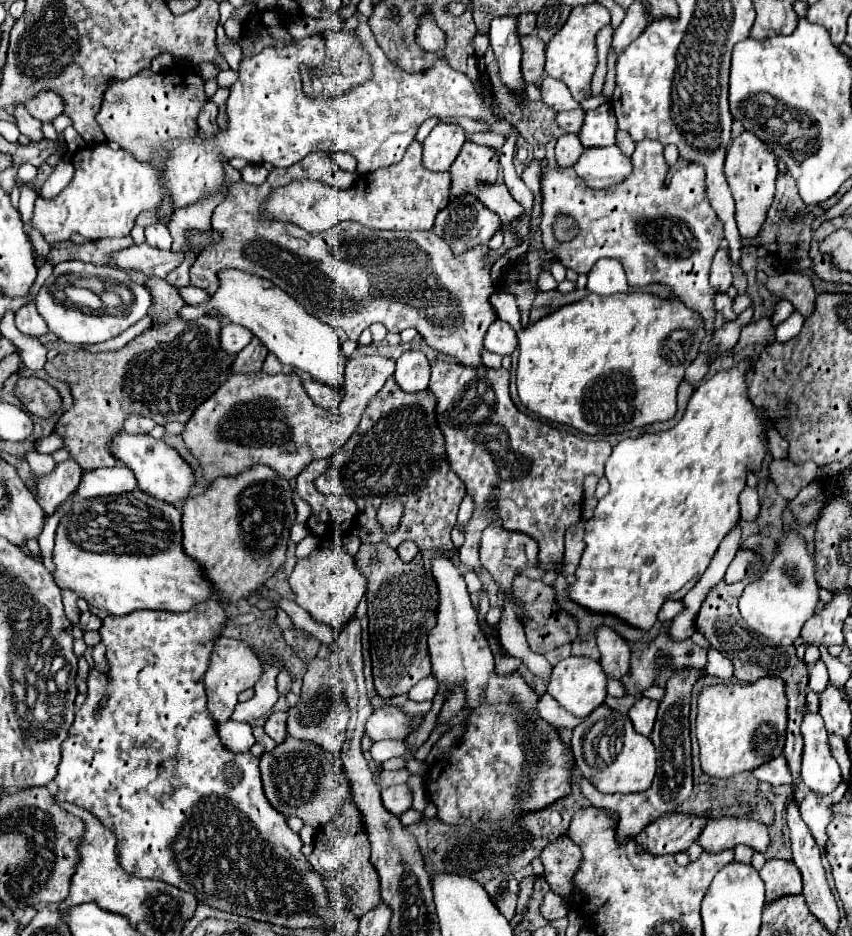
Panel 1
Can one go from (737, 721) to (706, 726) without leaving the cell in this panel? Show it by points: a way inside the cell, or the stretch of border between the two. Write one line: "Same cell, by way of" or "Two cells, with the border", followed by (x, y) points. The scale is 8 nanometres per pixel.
Same cell, by way of (721, 726)

